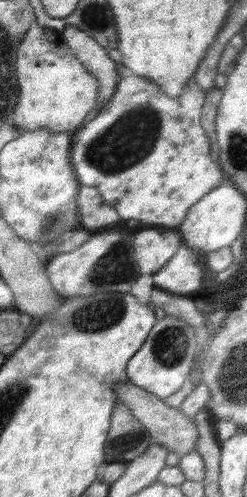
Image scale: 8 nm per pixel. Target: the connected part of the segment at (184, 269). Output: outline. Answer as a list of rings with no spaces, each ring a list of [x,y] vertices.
[[[182,244],[166,266],[153,274],[153,286],[182,296],[198,292],[206,270],[204,266],[198,254]]]

